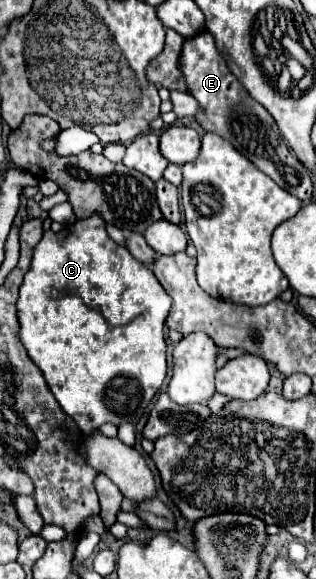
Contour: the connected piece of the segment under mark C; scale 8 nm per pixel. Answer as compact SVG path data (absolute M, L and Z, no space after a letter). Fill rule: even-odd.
M94 214L86 220L76 220L72 226L62 228L60 232L52 232L46 230L42 240L38 242L36 250L34 250L34 258L32 264L28 268L28 272L24 274L24 280L20 284L18 290L18 300L16 300L16 314L18 314L18 324L20 324L20 342L26 350L26 354L32 358L32 362L40 368L40 372L44 374L44 380L48 382L48 388L52 390L54 398L60 402L62 410L74 418L74 422L78 424L78 428L84 434L92 434L96 432L102 424L110 422L116 428L130 422L136 424L140 420L140 416L144 414L144 410L148 408L150 400L154 398L154 394L158 392L158 388L164 382L166 376L166 344L164 344L164 320L168 316L170 310L170 296L166 294L166 290L160 286L158 278L152 274L152 270L148 266L144 266L142 262L136 262L128 250L124 246L116 246L108 234L106 234L106 222Z

